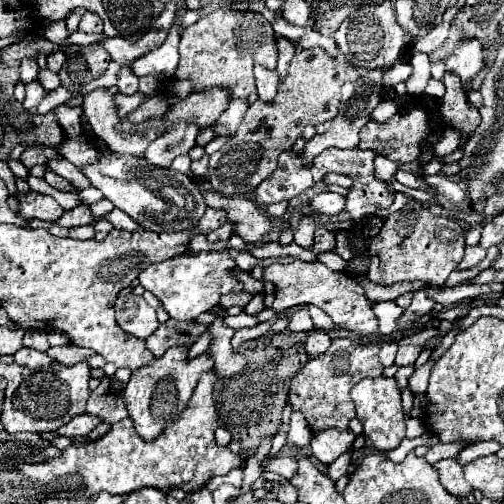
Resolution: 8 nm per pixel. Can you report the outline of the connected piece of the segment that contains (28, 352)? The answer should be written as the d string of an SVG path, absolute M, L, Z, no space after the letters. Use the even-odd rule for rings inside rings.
M20 348L18 352L14 352L14 362L24 366L24 368L30 368L30 370L54 364L54 360L50 356L46 356L44 352L32 350L32 348Z

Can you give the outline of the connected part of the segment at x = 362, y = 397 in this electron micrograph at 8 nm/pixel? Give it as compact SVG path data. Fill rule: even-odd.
M376 376L376 378L366 378L360 380L358 384L354 384L352 388L352 400L356 404L356 412L358 418L364 426L364 434L366 438L378 448L378 450L394 450L406 432L406 414L402 410L402 400L400 400L400 388L396 384L394 378L386 378L386 376Z

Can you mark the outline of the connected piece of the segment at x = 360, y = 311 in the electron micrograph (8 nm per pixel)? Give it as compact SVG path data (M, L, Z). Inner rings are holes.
M296 260L292 264L270 264L264 268L264 280L270 280L278 286L280 292L276 292L272 310L276 314L284 312L286 308L298 306L298 304L314 304L320 310L324 310L336 324L356 330L362 334L370 334L378 330L378 320L372 312L372 302L364 296L360 284L348 276L346 272L334 272L326 264L314 260L314 262L304 262Z

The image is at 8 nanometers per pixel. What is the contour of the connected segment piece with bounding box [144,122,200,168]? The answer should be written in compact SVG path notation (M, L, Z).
M188 122L170 124L170 128L162 136L158 136L154 142L150 142L144 156L150 164L168 168L176 156L188 154L190 148L196 146L198 132L200 132L200 128L194 122L192 124L188 124Z

